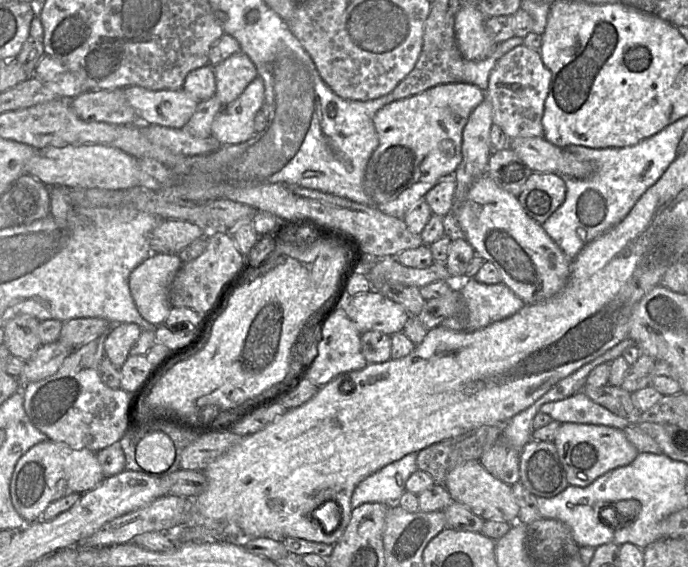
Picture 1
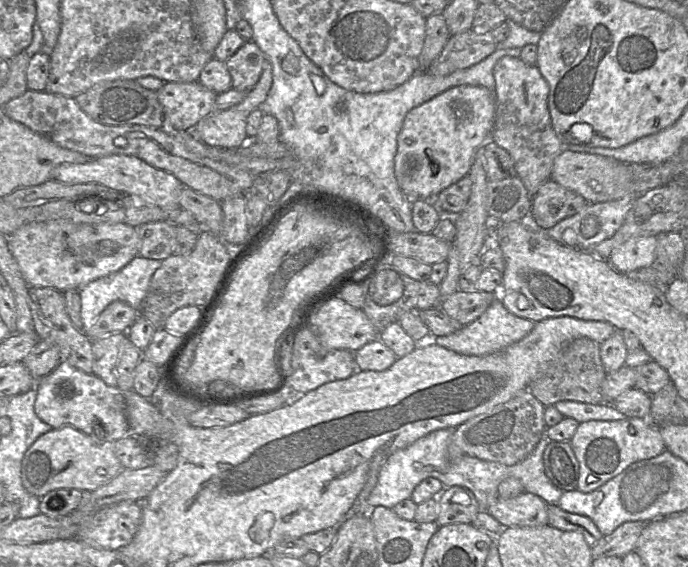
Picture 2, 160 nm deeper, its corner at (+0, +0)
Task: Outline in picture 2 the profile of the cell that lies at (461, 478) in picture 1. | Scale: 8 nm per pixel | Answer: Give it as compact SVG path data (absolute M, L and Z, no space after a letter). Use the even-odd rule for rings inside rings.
M528 492L511 499L499 497L487 512L503 528L548 525L548 505L539 496Z

